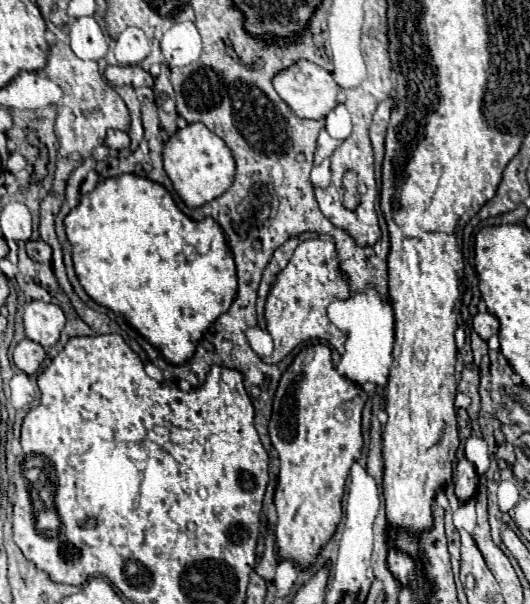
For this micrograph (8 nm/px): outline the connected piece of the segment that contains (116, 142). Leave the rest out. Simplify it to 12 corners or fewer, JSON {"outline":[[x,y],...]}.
{"outline":[[108,130],[106,146],[110,150],[124,150],[130,146],[126,132]]}

